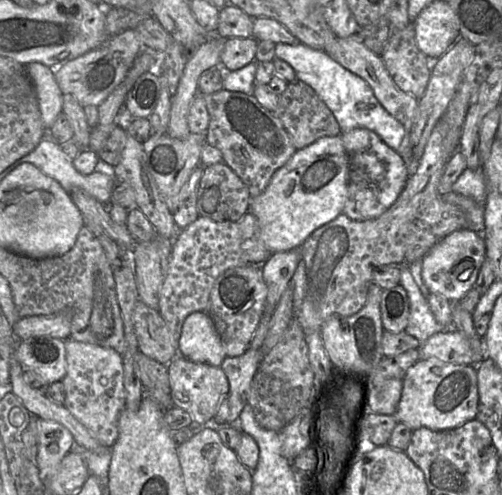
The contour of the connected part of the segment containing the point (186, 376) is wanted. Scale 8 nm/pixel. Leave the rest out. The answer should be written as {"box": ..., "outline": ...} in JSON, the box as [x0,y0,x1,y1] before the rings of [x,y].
{"box":[167,355,229,426],"outline":[[[177,355],[167,365],[167,372],[173,405],[185,410],[191,416],[194,424],[205,426],[209,421],[214,421],[218,409],[229,391],[228,378],[221,367],[196,363]]]}

